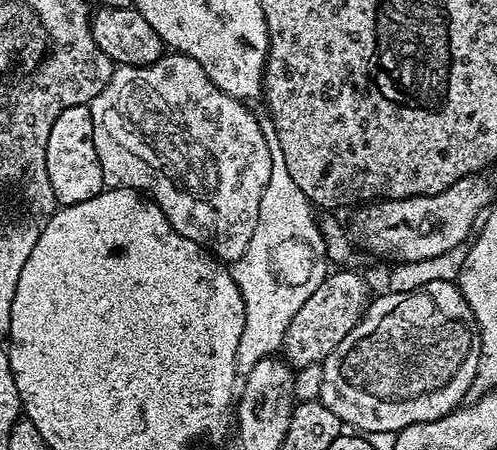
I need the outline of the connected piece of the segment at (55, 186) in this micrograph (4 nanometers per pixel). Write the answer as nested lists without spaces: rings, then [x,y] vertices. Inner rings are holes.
[[[88,105],[66,107],[50,127],[50,143],[46,143],[46,171],[50,175],[50,187],[61,206],[86,203],[105,188],[102,179],[102,163],[98,163],[98,151],[94,151],[94,119]]]

